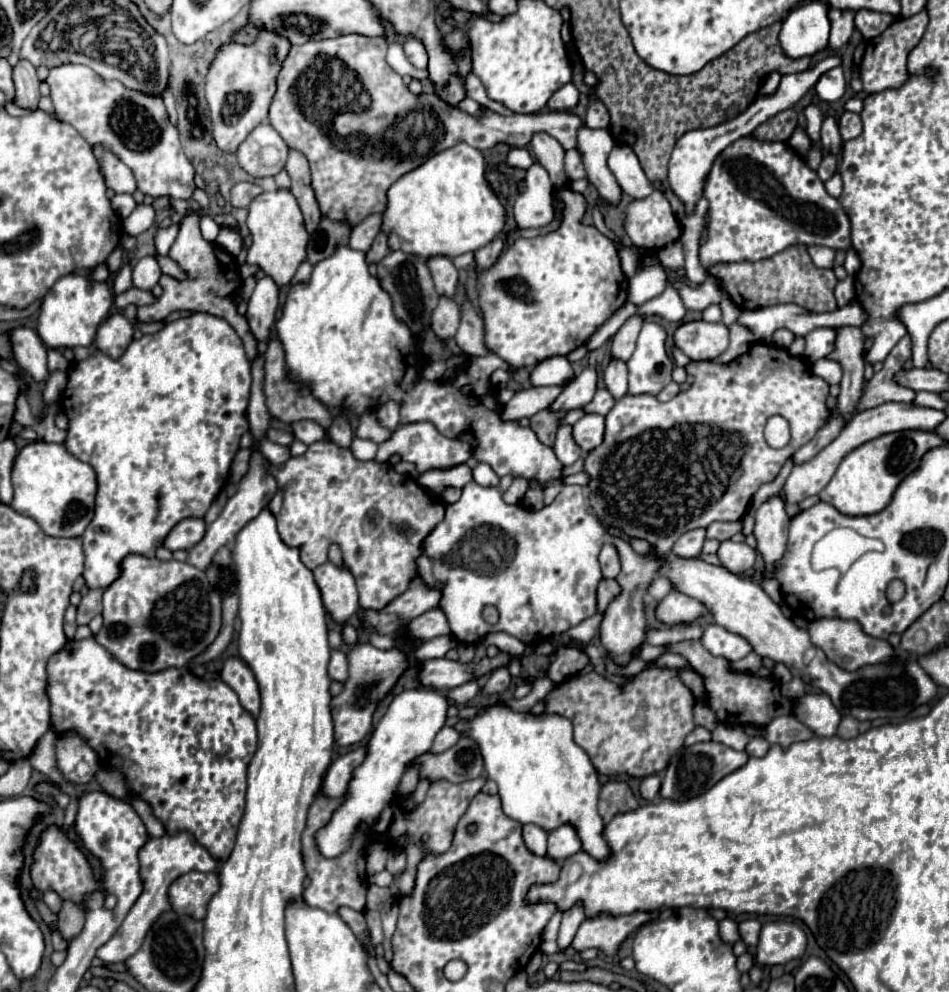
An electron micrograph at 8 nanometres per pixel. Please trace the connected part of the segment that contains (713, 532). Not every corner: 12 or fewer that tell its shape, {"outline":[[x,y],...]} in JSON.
{"outline":[[713,522],[705,528],[707,540],[723,542],[741,532],[741,522]]}

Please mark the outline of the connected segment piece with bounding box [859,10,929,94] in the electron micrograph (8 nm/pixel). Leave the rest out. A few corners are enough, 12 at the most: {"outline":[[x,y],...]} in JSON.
{"outline":[[927,12],[897,18],[867,40],[863,92],[907,80],[907,56],[927,28]]}

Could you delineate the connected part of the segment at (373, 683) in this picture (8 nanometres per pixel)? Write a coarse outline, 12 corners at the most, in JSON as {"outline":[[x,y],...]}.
{"outline":[[343,628],[349,678],[333,698],[337,744],[361,742],[375,706],[407,668],[401,650],[357,646]]}

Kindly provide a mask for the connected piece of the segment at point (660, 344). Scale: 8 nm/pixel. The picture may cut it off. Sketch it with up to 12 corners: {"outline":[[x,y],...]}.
{"outline":[[643,324],[627,362],[629,394],[659,394],[671,382],[665,330]]}

